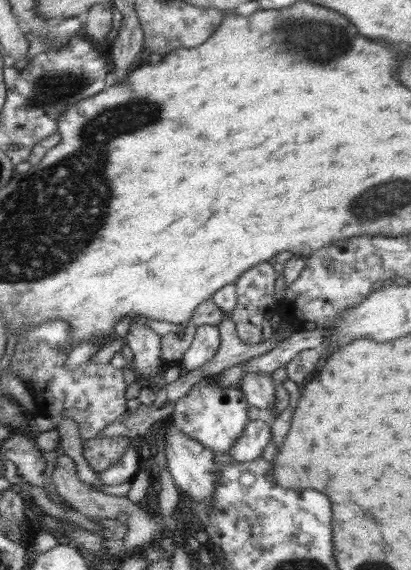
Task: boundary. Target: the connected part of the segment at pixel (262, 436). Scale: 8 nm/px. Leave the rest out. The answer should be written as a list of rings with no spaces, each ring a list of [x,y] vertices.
[[[264,416],[251,421],[247,430],[240,436],[237,444],[230,450],[230,456],[237,462],[252,461],[263,455],[272,434],[272,422]]]

